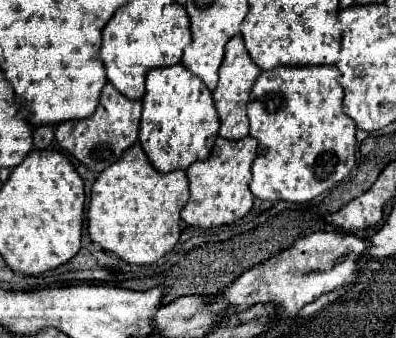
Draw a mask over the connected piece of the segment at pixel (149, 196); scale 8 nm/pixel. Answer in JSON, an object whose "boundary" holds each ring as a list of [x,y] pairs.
{"boundary":[[[133,146],[113,166],[105,168],[91,188],[91,202],[87,210],[89,238],[103,250],[117,254],[129,264],[153,264],[177,244],[181,234],[179,212],[183,210],[187,198],[189,198],[189,182],[183,170],[161,174],[151,166],[145,152],[139,146]]]}

